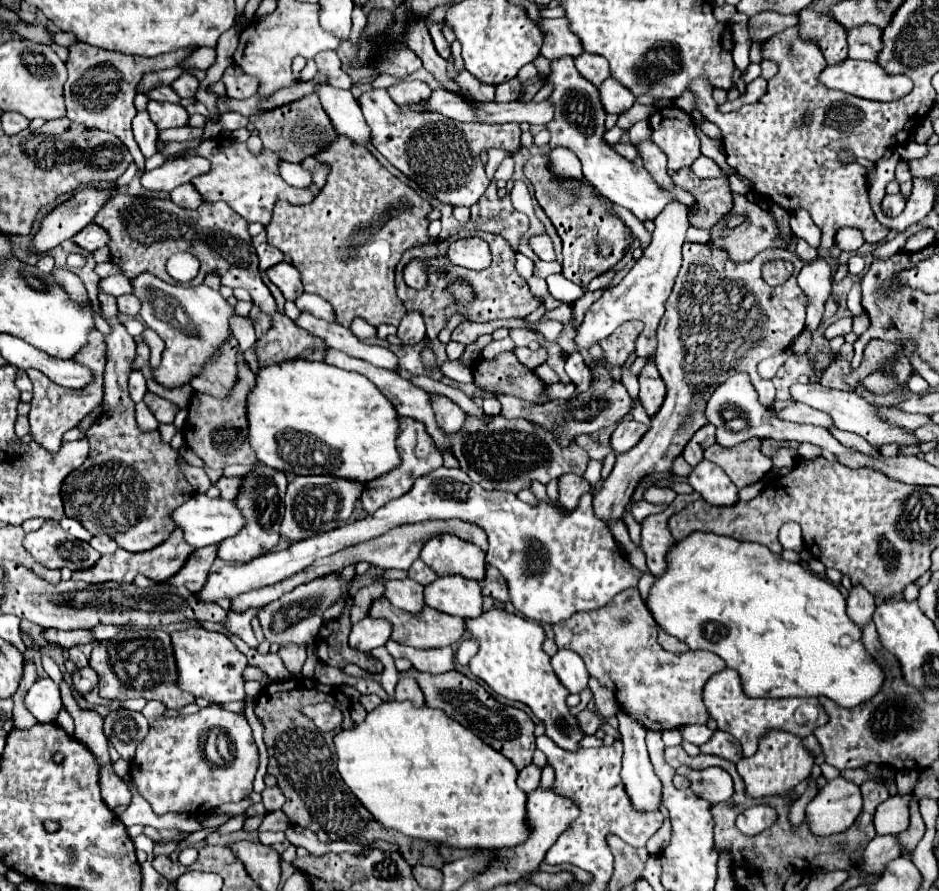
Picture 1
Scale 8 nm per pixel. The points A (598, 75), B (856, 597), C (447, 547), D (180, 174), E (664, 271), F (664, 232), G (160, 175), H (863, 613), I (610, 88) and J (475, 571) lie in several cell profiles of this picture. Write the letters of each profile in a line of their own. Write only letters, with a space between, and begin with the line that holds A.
A
B H
C J
D G
E F
I

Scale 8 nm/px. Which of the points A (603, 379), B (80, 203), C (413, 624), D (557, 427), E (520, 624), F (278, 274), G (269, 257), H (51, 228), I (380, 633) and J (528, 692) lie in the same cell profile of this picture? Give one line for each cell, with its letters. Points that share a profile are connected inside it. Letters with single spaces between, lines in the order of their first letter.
A D
B H
C
E J
F
G
I

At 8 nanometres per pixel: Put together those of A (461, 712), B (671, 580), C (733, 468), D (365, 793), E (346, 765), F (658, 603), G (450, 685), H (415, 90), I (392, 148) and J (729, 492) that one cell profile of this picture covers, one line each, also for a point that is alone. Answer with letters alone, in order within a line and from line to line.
A G
B F
C
D E
H
I
J

